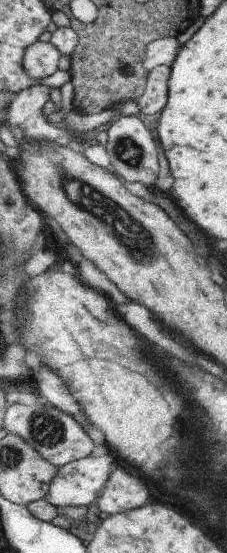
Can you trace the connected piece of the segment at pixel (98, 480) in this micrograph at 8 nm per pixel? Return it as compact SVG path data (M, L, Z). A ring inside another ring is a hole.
M87 456L59 468L47 499L56 507L85 508L101 496L111 476L113 456Z

